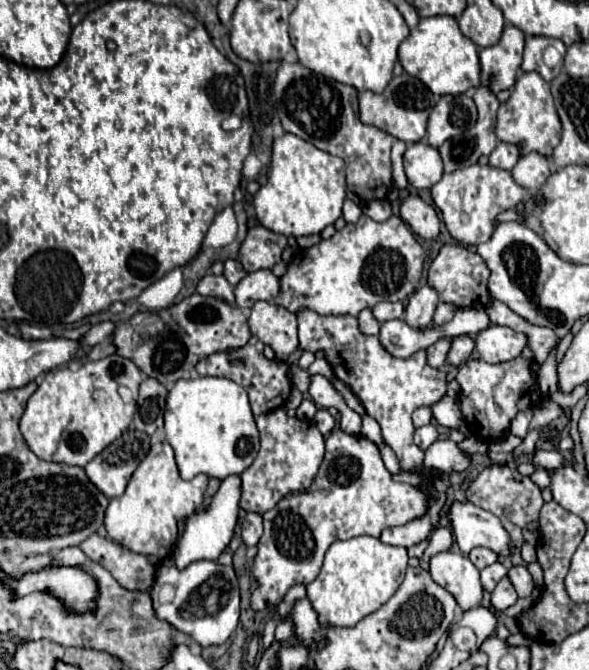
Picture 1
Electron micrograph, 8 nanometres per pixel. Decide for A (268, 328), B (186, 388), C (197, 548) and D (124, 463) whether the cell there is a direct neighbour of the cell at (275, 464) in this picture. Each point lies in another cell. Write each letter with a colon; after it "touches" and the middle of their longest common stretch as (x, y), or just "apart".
A: apart
B: touches (258, 449)
C: touches (240, 491)
D: apart

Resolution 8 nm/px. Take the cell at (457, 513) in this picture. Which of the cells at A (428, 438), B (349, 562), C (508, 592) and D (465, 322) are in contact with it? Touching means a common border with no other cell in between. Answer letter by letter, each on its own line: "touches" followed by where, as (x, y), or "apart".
A: apart
B: apart
C: apart
D: apart

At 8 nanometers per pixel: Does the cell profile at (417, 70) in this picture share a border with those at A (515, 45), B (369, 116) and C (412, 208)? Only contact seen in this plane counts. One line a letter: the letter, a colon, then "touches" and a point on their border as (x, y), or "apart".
A: touches (479, 66)
B: touches (423, 83)
C: apart

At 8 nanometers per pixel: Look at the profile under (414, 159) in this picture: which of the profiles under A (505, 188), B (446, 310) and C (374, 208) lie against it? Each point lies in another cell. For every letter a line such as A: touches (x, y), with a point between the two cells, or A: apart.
A: touches (437, 182)
B: apart
C: apart

